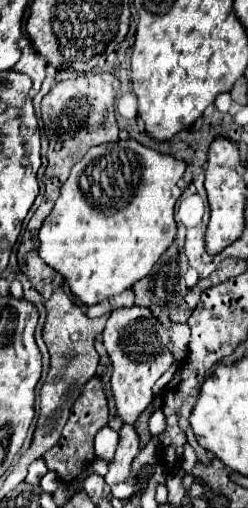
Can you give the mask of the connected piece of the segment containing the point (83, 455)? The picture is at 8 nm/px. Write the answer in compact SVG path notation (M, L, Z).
M95 375L93 379L89 379L89 383L85 385L81 397L75 401L73 409L71 409L71 417L67 421L67 425L63 427L61 439L55 447L51 447L43 459L47 463L49 471L55 471L63 481L73 481L87 465L93 463L95 459L95 449L93 449L93 439L95 433L105 427L109 421L109 407L107 407L107 395L103 391L103 381Z

